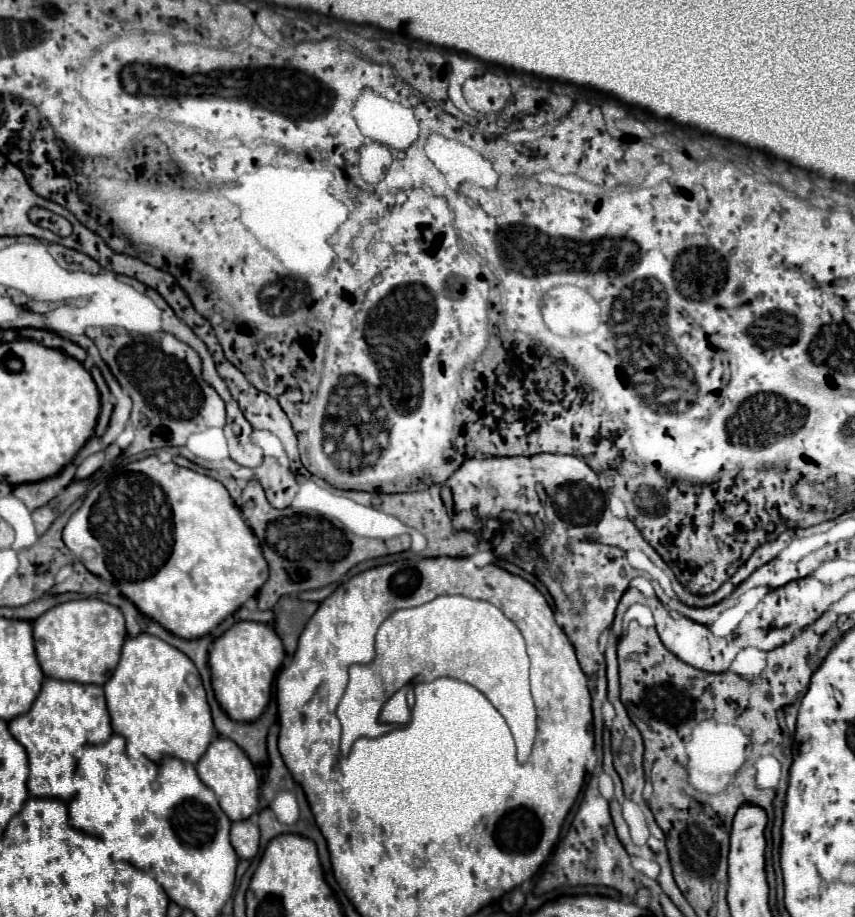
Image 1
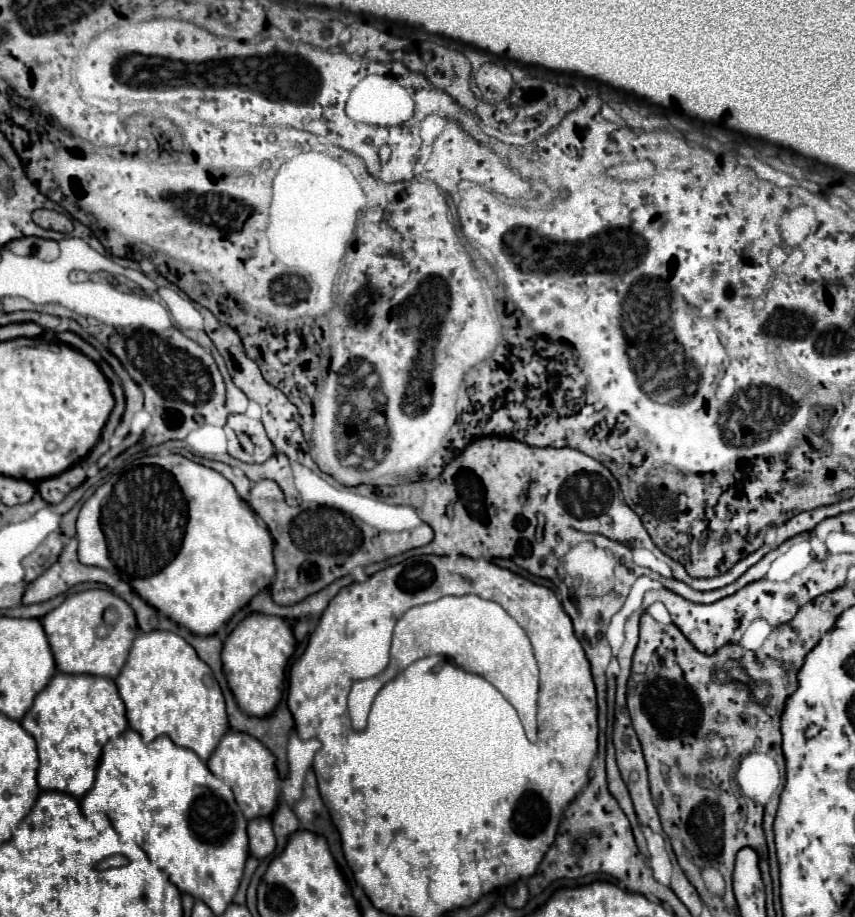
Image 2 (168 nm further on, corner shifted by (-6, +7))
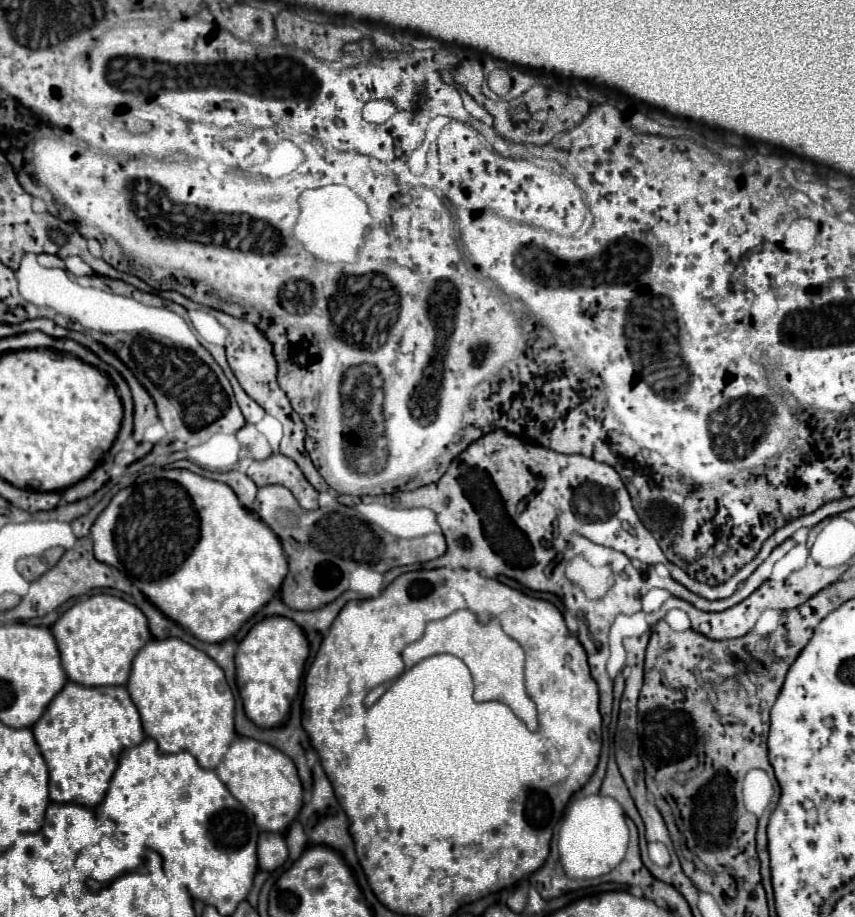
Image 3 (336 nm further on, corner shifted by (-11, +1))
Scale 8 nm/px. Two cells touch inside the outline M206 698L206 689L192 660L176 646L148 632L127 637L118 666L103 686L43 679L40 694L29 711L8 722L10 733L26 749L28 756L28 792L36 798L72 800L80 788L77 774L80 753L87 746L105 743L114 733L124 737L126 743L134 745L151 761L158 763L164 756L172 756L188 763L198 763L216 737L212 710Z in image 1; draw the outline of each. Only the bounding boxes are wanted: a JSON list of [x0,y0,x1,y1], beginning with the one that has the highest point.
[[103,633,216,764],[8,678,114,802]]

